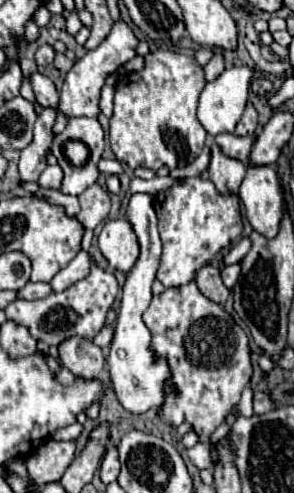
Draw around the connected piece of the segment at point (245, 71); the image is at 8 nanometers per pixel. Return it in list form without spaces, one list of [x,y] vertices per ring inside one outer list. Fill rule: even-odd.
[[[248,66],[240,68],[228,68],[224,70],[214,82],[208,82],[206,88],[200,94],[200,104],[198,104],[198,120],[208,132],[208,136],[216,136],[222,132],[234,132],[236,122],[240,120],[246,102],[248,102],[248,92],[250,92],[250,80],[252,80],[252,70]]]

